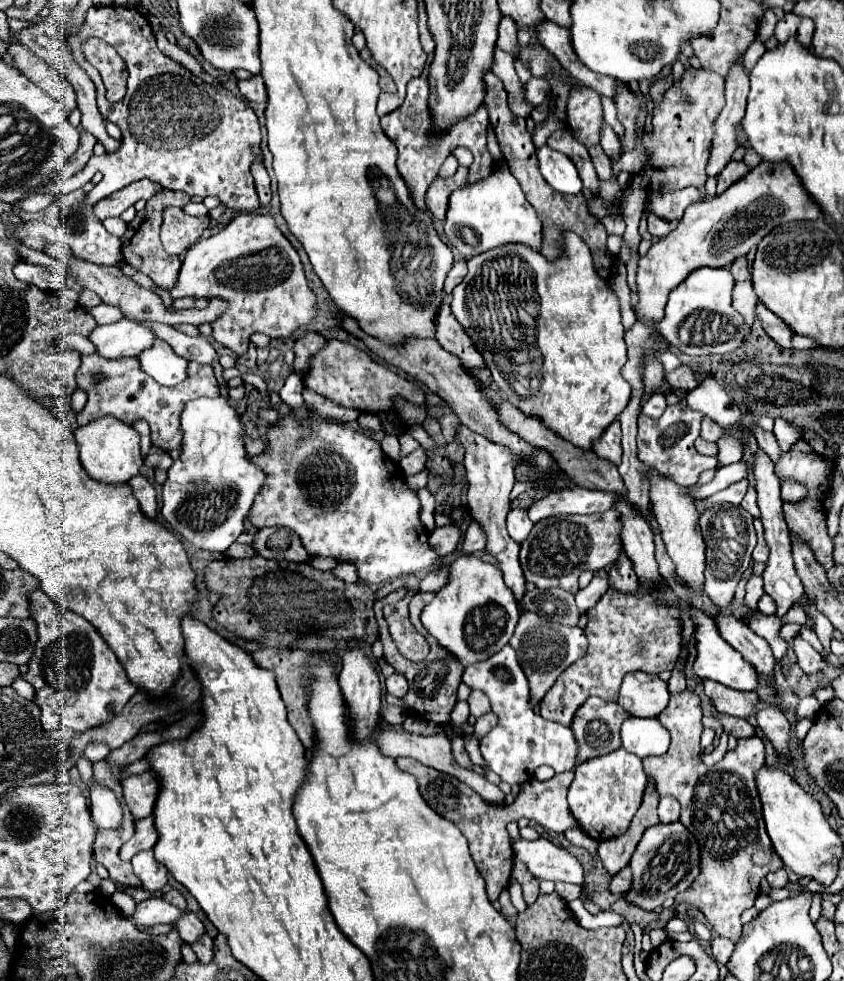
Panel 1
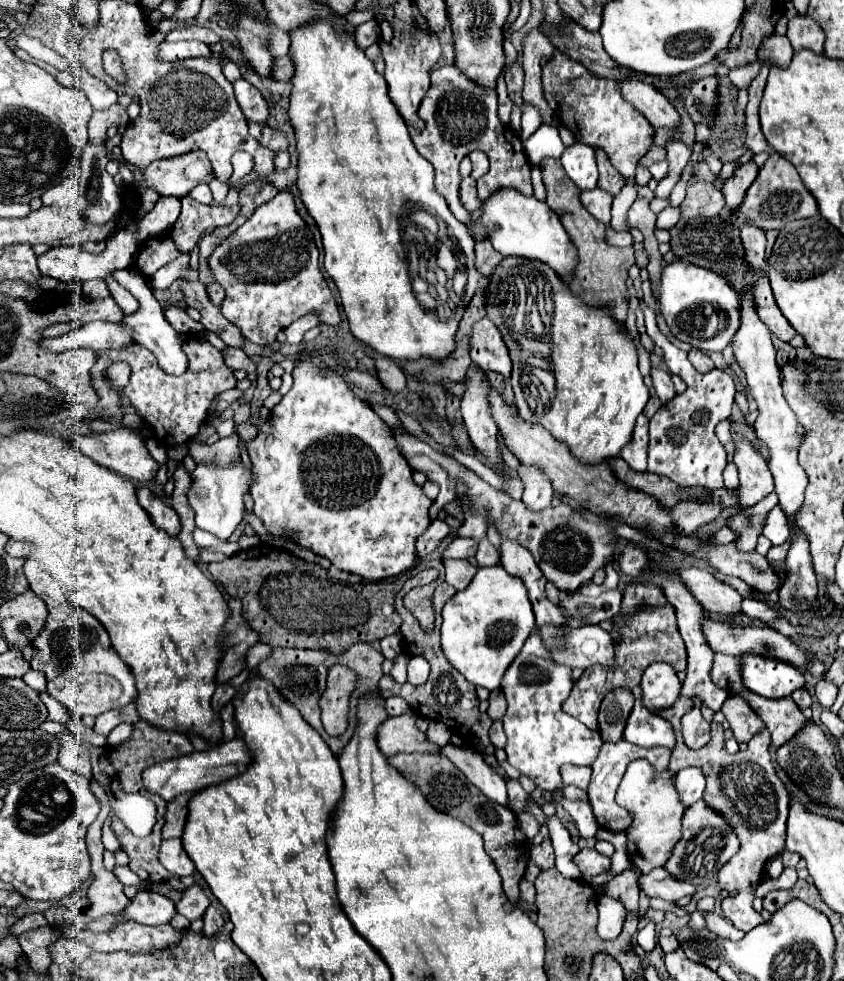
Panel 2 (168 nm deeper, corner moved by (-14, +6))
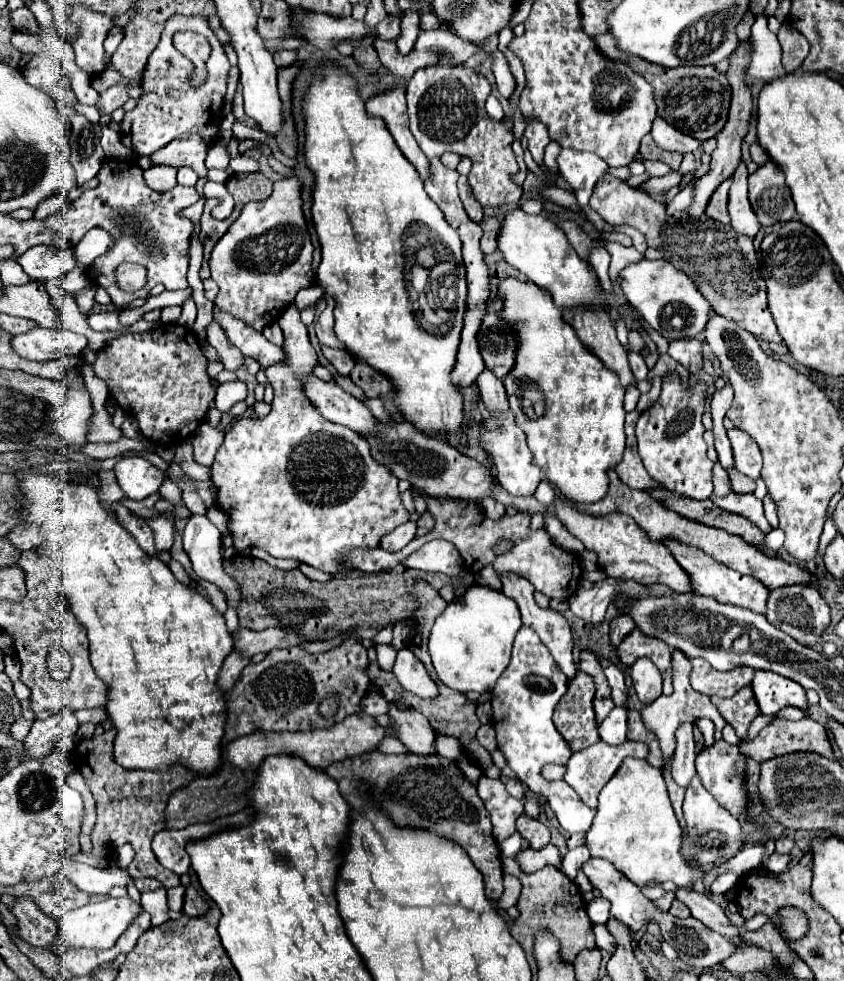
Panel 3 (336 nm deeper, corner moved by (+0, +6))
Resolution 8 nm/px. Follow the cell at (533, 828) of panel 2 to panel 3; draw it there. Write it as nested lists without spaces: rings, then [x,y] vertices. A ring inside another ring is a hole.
[[[522,813],[516,821],[516,831],[530,843],[532,849],[540,849],[550,841],[550,831],[540,819],[532,819],[526,813]]]

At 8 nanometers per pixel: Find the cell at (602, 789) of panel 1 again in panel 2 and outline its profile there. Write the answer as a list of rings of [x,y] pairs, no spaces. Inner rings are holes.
[[[620,741],[616,745],[610,745],[610,743],[604,743],[596,761],[592,763],[592,779],[590,779],[590,785],[588,785],[588,801],[594,809],[594,817],[596,821],[600,823],[602,829],[608,829],[608,831],[626,831],[628,825],[632,825],[632,815],[622,809],[620,805],[616,805],[614,801],[614,795],[616,795],[616,789],[618,789],[618,783],[626,771],[626,765],[634,759],[648,759],[650,765],[656,769],[656,773],[662,773],[666,771],[668,767],[668,761],[670,761],[670,751],[664,749],[664,747],[654,747],[654,749],[644,749],[644,747],[638,747],[638,745],[632,745],[628,741]]]

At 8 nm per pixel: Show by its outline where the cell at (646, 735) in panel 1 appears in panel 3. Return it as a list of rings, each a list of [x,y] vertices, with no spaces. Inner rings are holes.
[[[612,709],[610,715],[598,725],[600,739],[606,741],[608,745],[620,745],[626,741],[626,709]]]

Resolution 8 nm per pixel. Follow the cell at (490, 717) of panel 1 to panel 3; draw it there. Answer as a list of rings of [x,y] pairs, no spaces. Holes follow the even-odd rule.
[[[492,723],[482,725],[482,727],[478,729],[478,733],[476,733],[476,739],[478,739],[478,743],[480,743],[484,749],[488,749],[488,751],[492,753],[492,751],[496,749],[496,731],[494,731]]]

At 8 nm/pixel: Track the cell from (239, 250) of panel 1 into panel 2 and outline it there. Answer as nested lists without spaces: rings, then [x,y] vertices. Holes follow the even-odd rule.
[[[288,191],[260,205],[248,223],[226,237],[208,257],[208,267],[214,281],[226,291],[221,313],[256,345],[270,345],[278,331],[312,313],[320,323],[340,325],[338,303],[318,267],[314,237],[296,213],[294,197]]]

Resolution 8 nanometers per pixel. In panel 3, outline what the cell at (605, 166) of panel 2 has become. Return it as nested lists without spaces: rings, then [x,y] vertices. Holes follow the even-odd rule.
[[[604,175],[592,197],[590,207],[598,211],[612,225],[632,225],[648,241],[648,247],[654,247],[664,253],[676,269],[684,271],[696,285],[698,291],[710,301],[712,309],[748,329],[756,339],[782,343],[782,337],[774,325],[772,313],[766,305],[766,283],[758,275],[758,255],[752,247],[752,237],[742,237],[734,231],[732,225],[722,225],[710,217],[692,219],[672,219],[666,215],[666,207],[654,201],[650,195],[628,187],[624,181]]]

